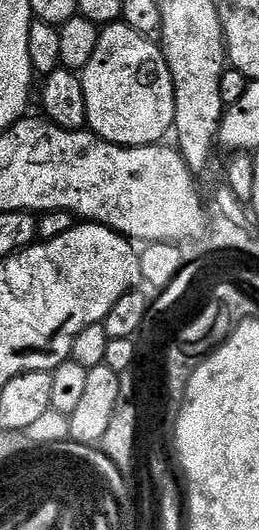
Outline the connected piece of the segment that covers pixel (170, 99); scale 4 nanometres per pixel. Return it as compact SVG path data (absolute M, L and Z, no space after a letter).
M122 23L102 26L93 59L81 70L85 91L86 128L114 145L158 145L172 132L175 123L175 92L163 50L150 37L142 37Z

